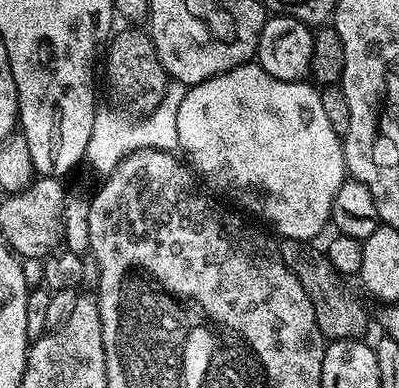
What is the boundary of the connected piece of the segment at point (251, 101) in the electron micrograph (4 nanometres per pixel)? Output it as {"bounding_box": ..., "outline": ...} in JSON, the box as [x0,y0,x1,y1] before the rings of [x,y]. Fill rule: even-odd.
{"bounding_box":[177,63,348,243],"outline":[[[257,63],[239,65],[236,69],[229,70],[228,73],[211,77],[208,81],[202,81],[201,84],[188,88],[185,99],[181,99],[181,107],[177,111],[177,139],[179,140],[179,149],[185,158],[186,164],[201,177],[203,175],[204,179],[212,185],[210,188],[216,194],[224,193],[225,196],[232,197],[236,201],[234,204],[240,210],[248,209],[248,211],[243,211],[246,211],[248,214],[253,213],[255,216],[267,220],[279,232],[282,238],[288,237],[289,239],[297,239],[298,241],[306,241],[308,243],[314,242],[316,240],[314,237],[323,228],[328,228],[335,196],[339,194],[339,189],[343,186],[344,180],[348,176],[347,164],[343,158],[341,135],[329,123],[328,116],[325,115],[324,108],[321,107],[319,94],[320,90],[311,83],[273,79],[273,75],[266,73]]]}

